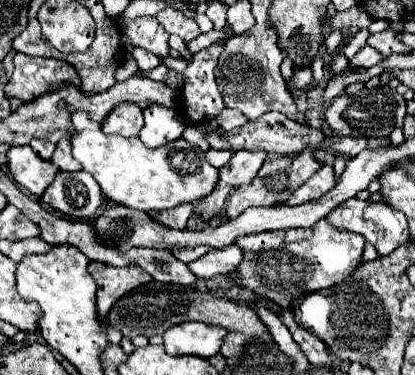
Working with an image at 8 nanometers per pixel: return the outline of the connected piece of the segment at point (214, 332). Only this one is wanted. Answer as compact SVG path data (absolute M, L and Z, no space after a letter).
M187 321L163 333L163 345L169 355L197 355L209 359L219 353L223 335L225 331L219 327Z

